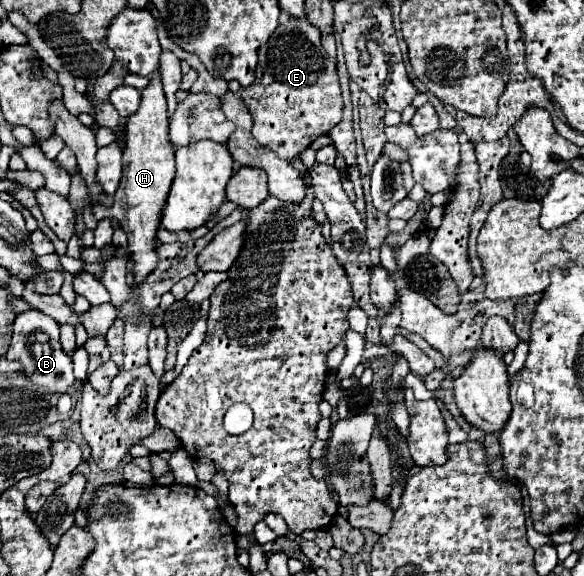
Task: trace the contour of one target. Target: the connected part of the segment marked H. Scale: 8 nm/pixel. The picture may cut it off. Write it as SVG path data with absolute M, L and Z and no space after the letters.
M153 73L151 83L141 91L141 107L135 115L127 119L127 139L123 151L123 177L115 193L115 203L111 207L95 205L93 213L97 219L117 219L121 229L129 237L127 253L133 259L133 283L145 281L145 277L157 267L157 231L161 225L161 209L165 207L165 197L169 195L169 185L175 177L175 147L169 141L169 115L167 101L159 73Z

